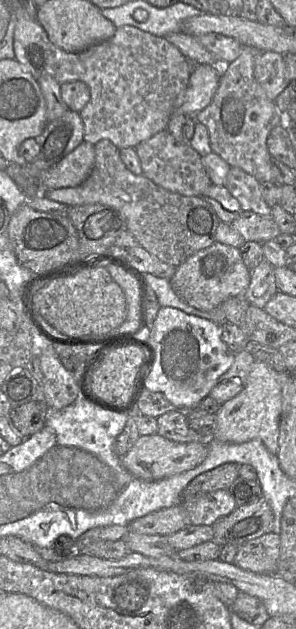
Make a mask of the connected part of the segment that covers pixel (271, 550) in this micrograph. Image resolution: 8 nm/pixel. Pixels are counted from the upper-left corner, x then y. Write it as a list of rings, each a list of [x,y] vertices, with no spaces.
[[[267,533],[242,545],[234,564],[244,570],[257,574],[274,574],[280,555],[280,536]]]

